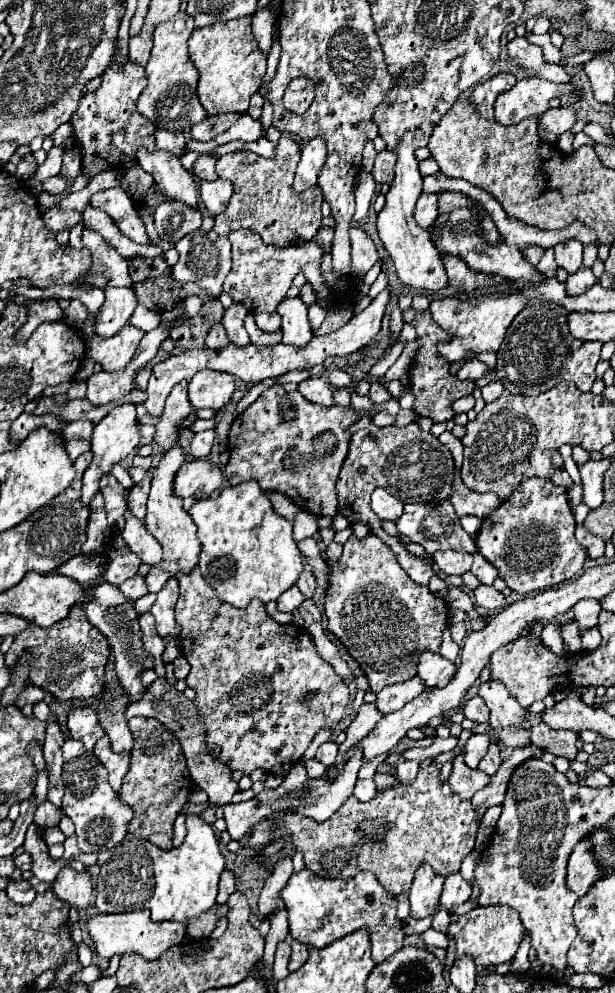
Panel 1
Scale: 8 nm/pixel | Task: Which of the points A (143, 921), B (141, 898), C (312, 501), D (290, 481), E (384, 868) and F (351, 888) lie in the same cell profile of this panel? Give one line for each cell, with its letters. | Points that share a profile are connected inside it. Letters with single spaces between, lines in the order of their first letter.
A
B
C D
E
F

